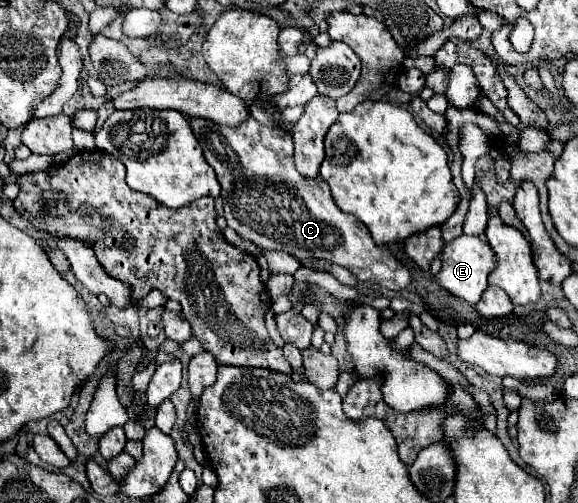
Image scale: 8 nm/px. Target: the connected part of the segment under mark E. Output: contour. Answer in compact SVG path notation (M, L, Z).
M462 234L462 236L450 240L448 244L444 244L444 248L442 248L442 268L436 274L436 280L450 294L466 300L468 304L476 304L480 300L482 292L488 286L486 278L488 278L490 270L494 270L494 266L496 266L496 258L494 258L494 252L490 250L490 246L486 242L482 242L480 238Z

